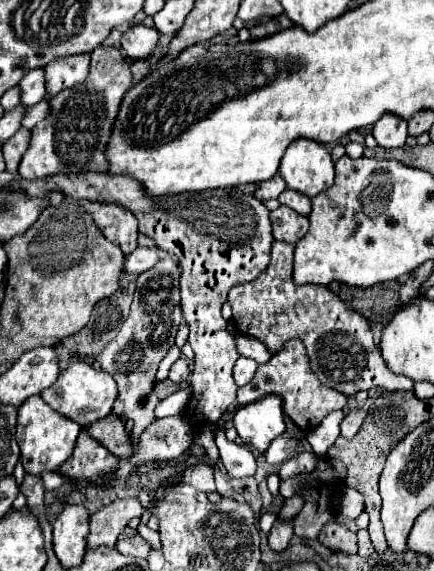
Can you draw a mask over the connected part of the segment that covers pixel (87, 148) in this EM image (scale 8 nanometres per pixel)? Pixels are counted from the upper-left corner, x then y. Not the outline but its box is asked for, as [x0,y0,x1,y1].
[19,45,133,181]

